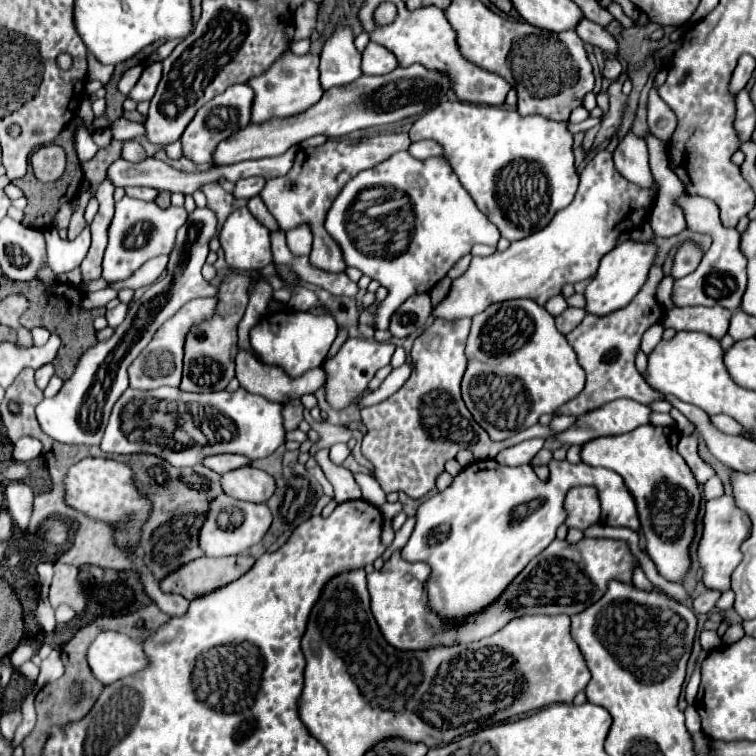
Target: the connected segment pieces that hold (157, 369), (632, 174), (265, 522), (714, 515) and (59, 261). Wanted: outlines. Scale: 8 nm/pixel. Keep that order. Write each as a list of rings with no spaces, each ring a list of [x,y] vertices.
[[[216,297],[210,299],[194,299],[188,305],[184,305],[172,319],[168,319],[154,335],[154,339],[148,343],[148,347],[140,353],[140,357],[128,367],[130,375],[130,387],[132,389],[158,389],[162,385],[178,387],[182,377],[182,347],[184,339],[190,333],[190,327],[196,327],[198,323],[204,323],[204,319],[210,319],[214,315]]]
[[[628,131],[622,141],[618,141],[614,149],[614,165],[628,181],[640,187],[650,187],[654,183],[648,167],[646,141],[634,135],[632,131]]]
[[[220,495],[212,501],[210,513],[206,517],[206,525],[200,531],[200,545],[202,551],[210,557],[224,557],[224,555],[246,555],[254,545],[258,545],[266,531],[270,529],[272,515],[266,505],[256,505],[248,501],[238,501],[228,495]]]
[[[722,495],[722,497],[706,503],[704,535],[702,535],[702,541],[698,545],[698,557],[700,557],[700,565],[704,569],[702,581],[708,589],[718,589],[718,591],[730,589],[730,575],[732,575],[734,567],[742,561],[740,545],[748,539],[750,529],[752,529],[750,517],[742,509],[736,507],[734,497]]]
[[[86,227],[74,241],[64,241],[60,239],[58,231],[46,229],[46,255],[48,255],[48,265],[52,267],[54,273],[68,273],[84,261],[88,249],[90,249],[90,227]]]

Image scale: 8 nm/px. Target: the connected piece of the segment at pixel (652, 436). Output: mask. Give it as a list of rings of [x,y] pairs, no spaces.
[[[642,425],[642,427],[636,427],[634,431],[618,435],[618,437],[600,437],[600,439],[588,441],[580,453],[584,463],[616,471],[624,479],[624,483],[626,483],[628,491],[632,493],[636,507],[638,507],[640,525],[642,525],[642,531],[646,537],[646,551],[652,557],[652,561],[656,563],[658,573],[666,581],[672,581],[672,583],[682,583],[690,571],[690,565],[692,565],[690,563],[690,545],[696,535],[696,521],[698,521],[700,497],[702,497],[702,489],[700,489],[698,481],[694,481],[690,467],[676,451],[678,439],[680,439],[680,433],[674,427]]]

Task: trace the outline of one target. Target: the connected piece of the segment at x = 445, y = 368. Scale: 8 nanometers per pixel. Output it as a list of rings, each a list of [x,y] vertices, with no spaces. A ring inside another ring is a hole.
[[[436,319],[412,347],[412,375],[386,401],[364,407],[360,411],[366,435],[362,439],[362,453],[374,465],[374,475],[384,493],[404,491],[412,499],[420,499],[434,489],[436,477],[444,471],[444,463],[460,449],[470,449],[476,459],[494,459],[502,449],[516,445],[530,437],[556,437],[550,427],[536,423],[534,427],[514,435],[506,441],[492,441],[488,433],[472,419],[460,397],[460,381],[466,369],[464,343],[470,331],[470,319]]]

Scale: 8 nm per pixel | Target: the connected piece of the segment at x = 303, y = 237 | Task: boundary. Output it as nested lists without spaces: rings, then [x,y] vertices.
[[[300,225],[300,227],[292,229],[292,231],[288,231],[286,237],[288,237],[288,247],[290,247],[292,255],[302,257],[302,255],[308,255],[310,253],[312,233],[310,233],[310,227],[308,225]]]

